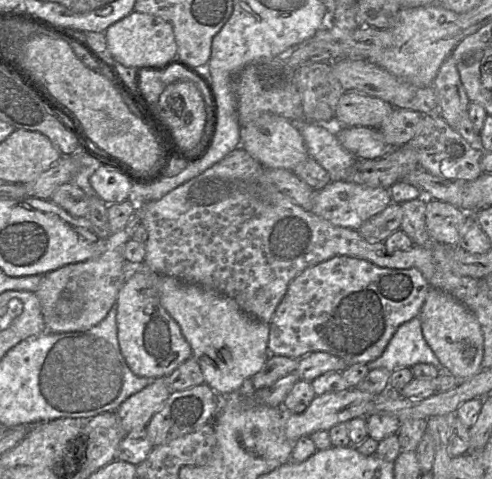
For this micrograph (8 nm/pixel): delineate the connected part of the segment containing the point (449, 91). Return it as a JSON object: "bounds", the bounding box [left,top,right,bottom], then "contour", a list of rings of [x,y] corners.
{"bounds":[432,56,471,130],"contour":[[[449,56],[441,65],[432,86],[438,99],[439,115],[455,130],[458,121],[468,113],[471,102],[453,58]]]}

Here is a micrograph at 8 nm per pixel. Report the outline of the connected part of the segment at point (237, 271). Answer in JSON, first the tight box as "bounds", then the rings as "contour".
{"bounds":[141,146,435,323],"contour":[[[240,146],[231,151],[219,162],[215,163],[200,175],[190,179],[176,187],[161,199],[146,203],[141,206],[141,223],[146,228],[148,238],[145,243],[146,254],[144,266],[157,274],[174,277],[186,283],[196,284],[215,293],[225,295],[235,300],[239,307],[248,315],[269,323],[275,310],[285,295],[290,282],[305,269],[324,262],[335,256],[348,256],[367,260],[377,266],[393,269],[417,268],[428,281],[435,272],[435,262],[430,249],[413,245],[407,251],[389,250],[384,242],[369,242],[357,230],[336,226],[326,219],[323,219],[311,211],[305,210],[295,204],[288,197],[279,192],[267,181],[266,168],[251,157]]]}

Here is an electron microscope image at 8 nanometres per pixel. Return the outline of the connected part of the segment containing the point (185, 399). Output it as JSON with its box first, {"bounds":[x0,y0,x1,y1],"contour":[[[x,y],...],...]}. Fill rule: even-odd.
{"bounds":[147,384,218,447],"contour":[[[201,384],[186,390],[173,392],[164,405],[147,424],[148,438],[154,447],[195,432],[203,425],[210,423],[218,409],[218,395],[207,384]]]}

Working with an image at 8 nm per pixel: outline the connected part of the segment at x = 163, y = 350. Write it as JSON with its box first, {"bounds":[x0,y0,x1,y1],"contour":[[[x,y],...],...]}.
{"bounds":[116,265,192,379],"contour":[[[127,265],[127,278],[119,291],[117,300],[116,300],[116,324],[117,324],[117,332],[118,332],[118,343],[121,350],[121,354],[123,355],[129,369],[137,376],[140,377],[148,377],[151,379],[157,379],[162,377],[169,376],[177,367],[179,367],[183,362],[192,357],[192,349],[189,343],[186,341],[185,337],[182,334],[182,331],[177,324],[177,322],[170,316],[170,314],[166,311],[166,309],[162,306],[160,299],[157,293],[154,291],[152,287],[149,286],[149,279],[142,272],[134,272],[130,271],[130,267]]]}

